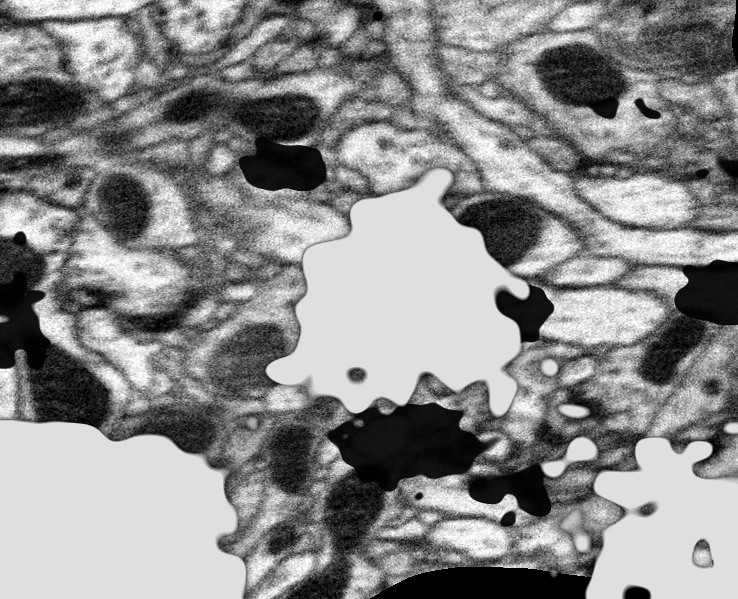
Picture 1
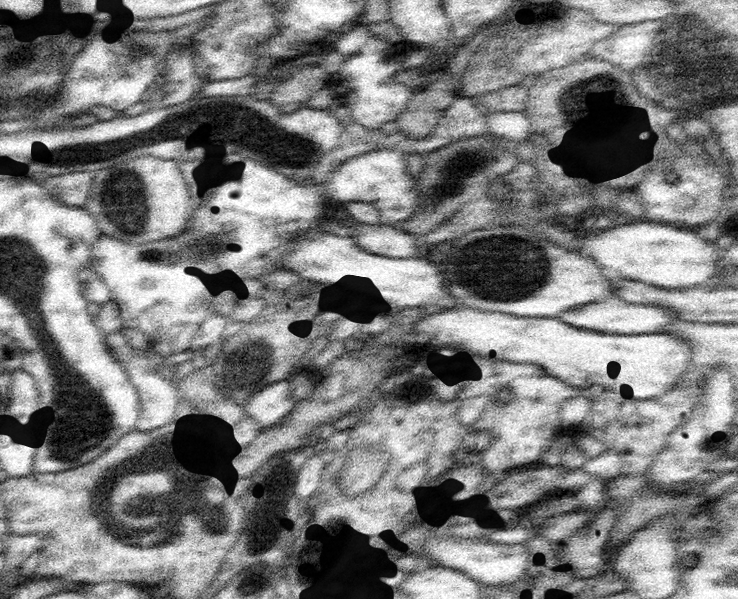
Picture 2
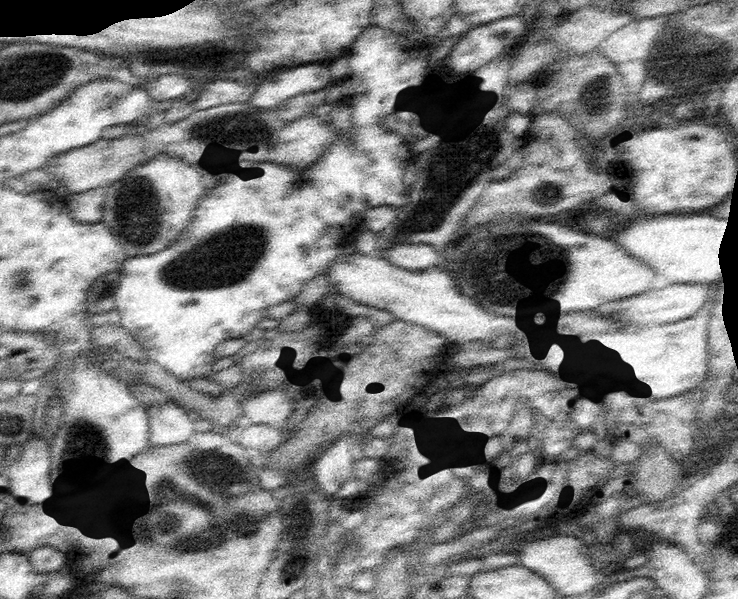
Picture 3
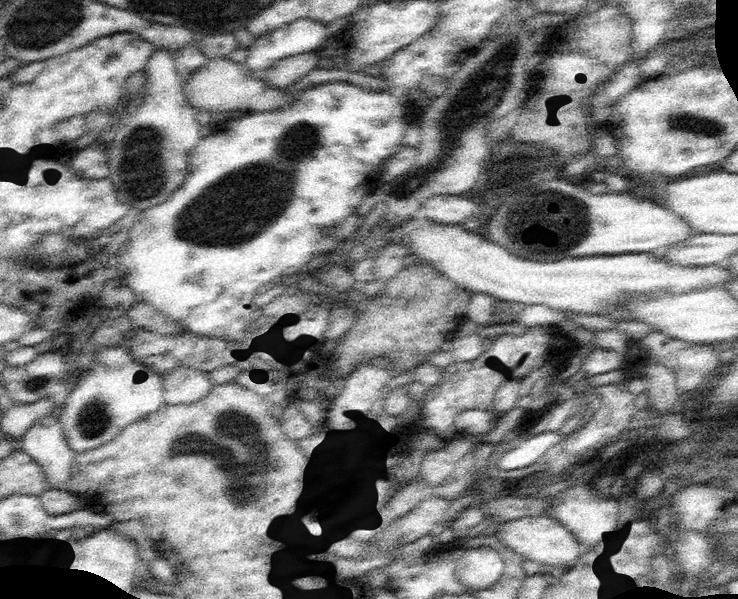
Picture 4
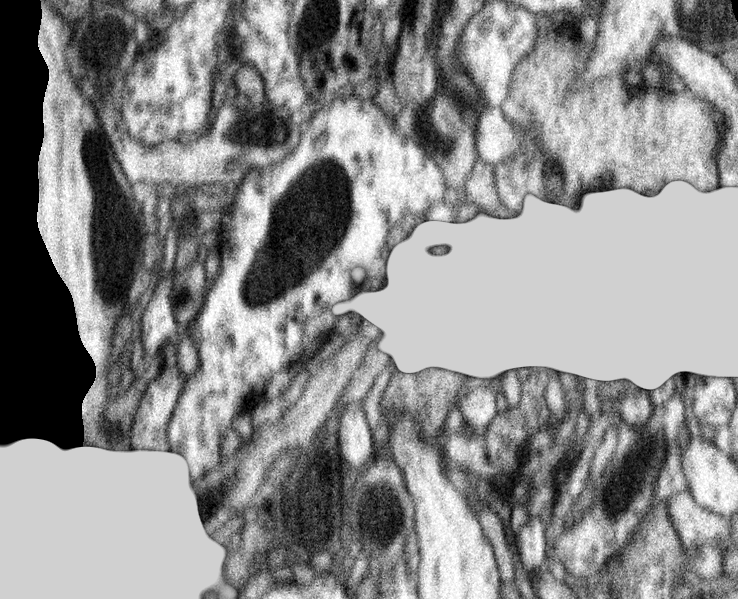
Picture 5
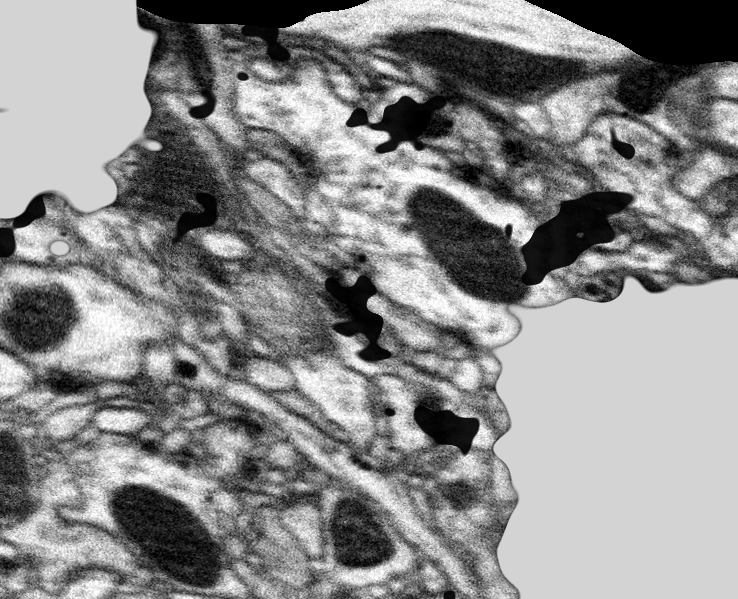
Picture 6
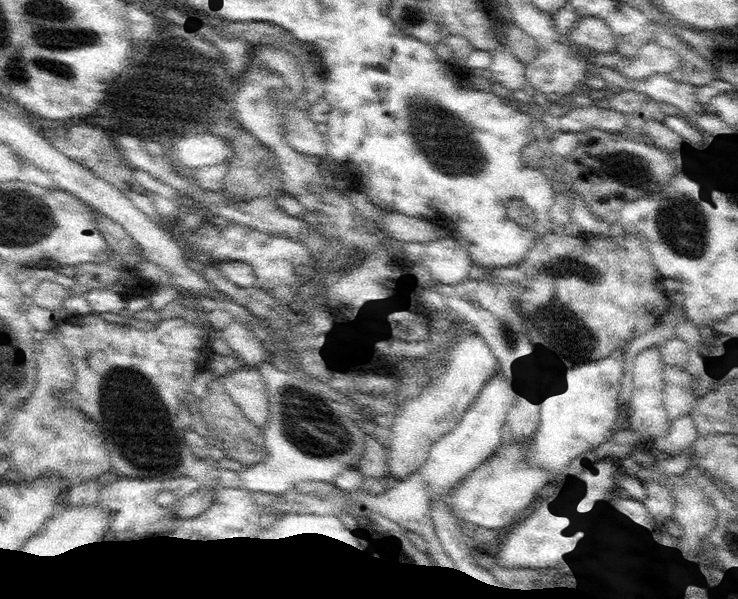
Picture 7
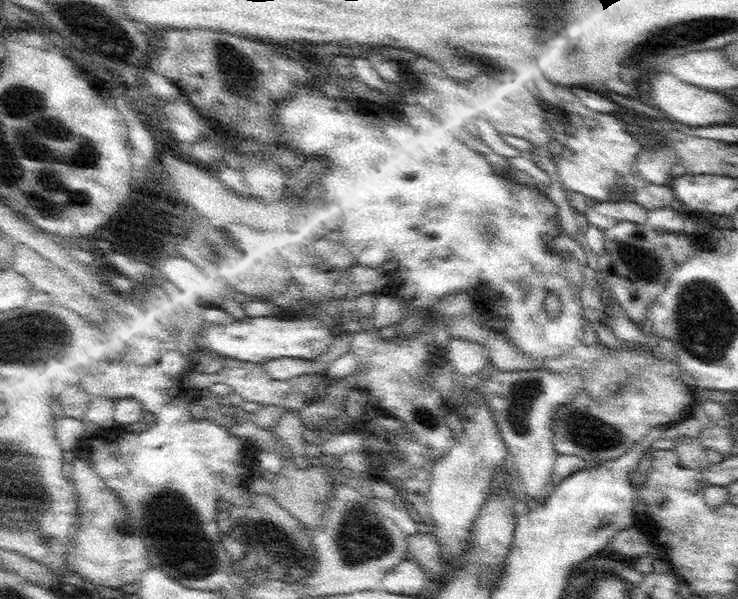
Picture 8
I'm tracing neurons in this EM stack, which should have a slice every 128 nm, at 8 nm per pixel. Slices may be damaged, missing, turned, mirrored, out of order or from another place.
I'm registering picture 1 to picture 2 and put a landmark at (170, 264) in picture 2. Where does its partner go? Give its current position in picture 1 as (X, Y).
(167, 258)

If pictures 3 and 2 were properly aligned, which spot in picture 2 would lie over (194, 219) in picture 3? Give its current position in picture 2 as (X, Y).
(177, 209)

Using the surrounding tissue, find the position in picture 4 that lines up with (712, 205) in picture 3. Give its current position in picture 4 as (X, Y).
(724, 160)

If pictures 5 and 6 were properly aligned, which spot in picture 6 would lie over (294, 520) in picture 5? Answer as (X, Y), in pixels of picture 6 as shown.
(180, 171)

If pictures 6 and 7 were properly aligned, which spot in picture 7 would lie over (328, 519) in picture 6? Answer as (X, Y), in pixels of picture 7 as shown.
(271, 399)

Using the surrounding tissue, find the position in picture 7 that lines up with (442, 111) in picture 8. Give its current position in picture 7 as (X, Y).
(425, 7)

